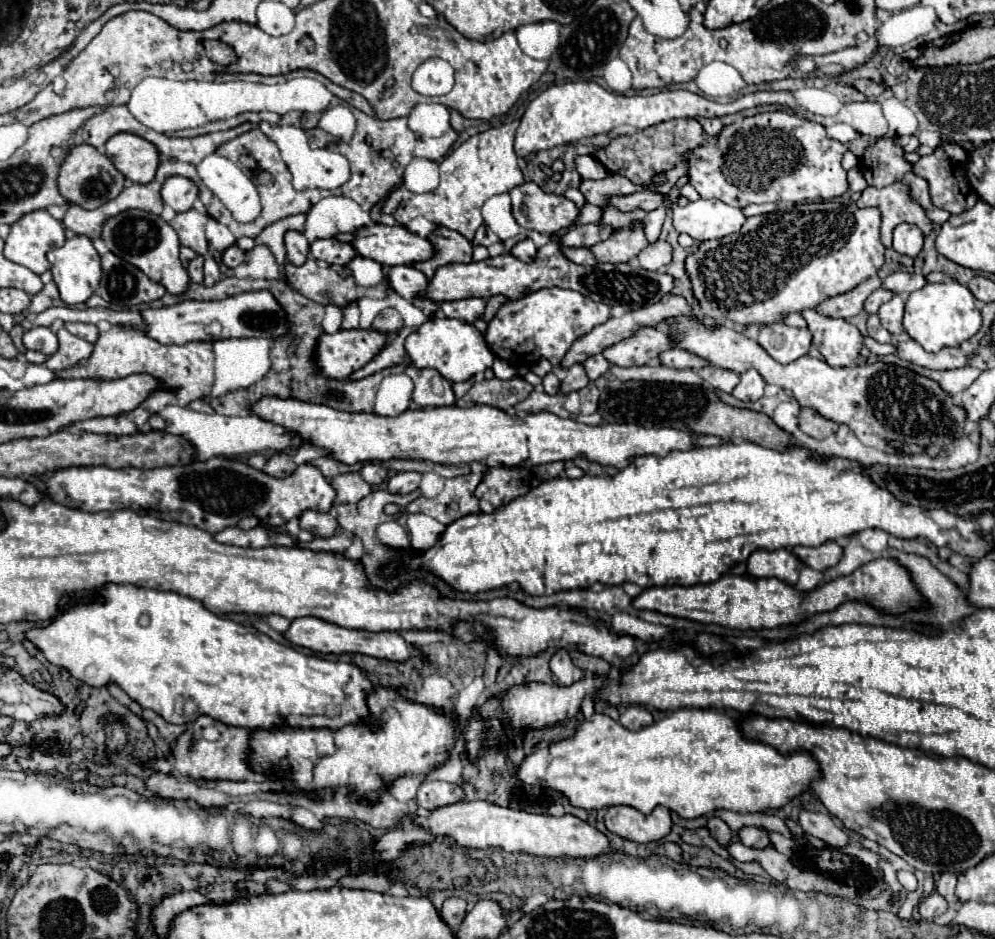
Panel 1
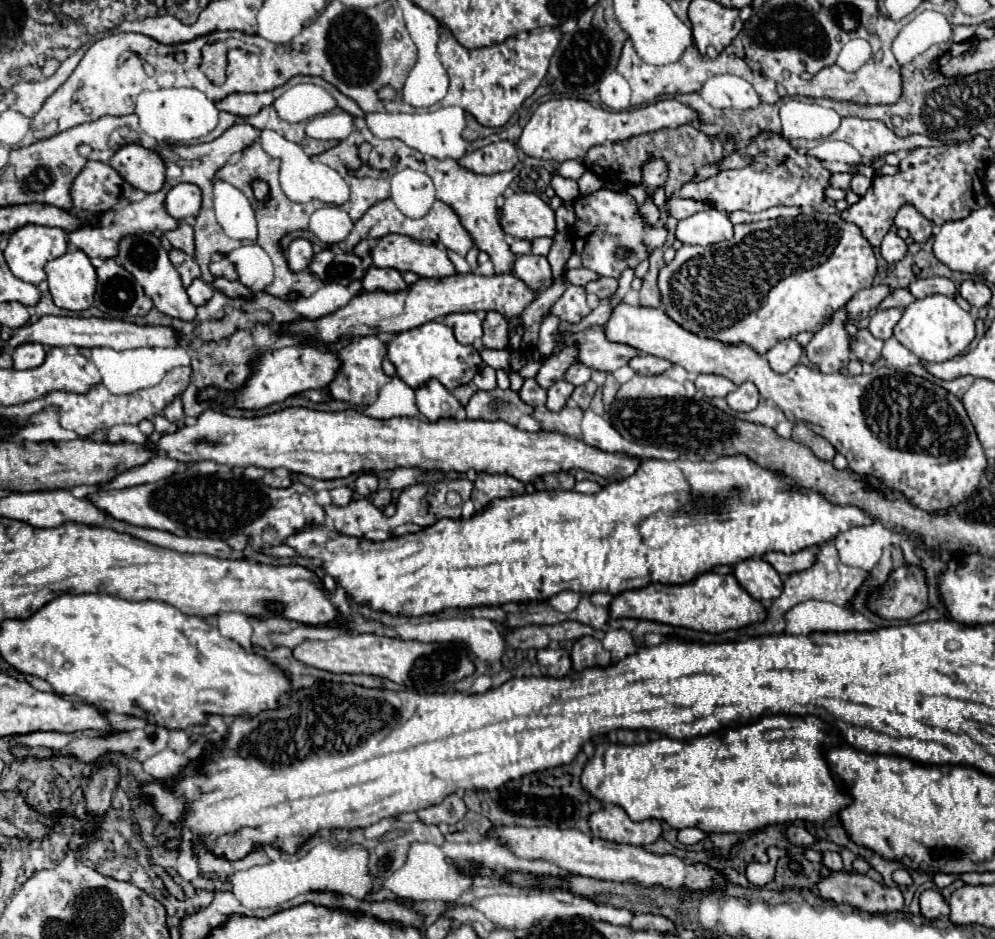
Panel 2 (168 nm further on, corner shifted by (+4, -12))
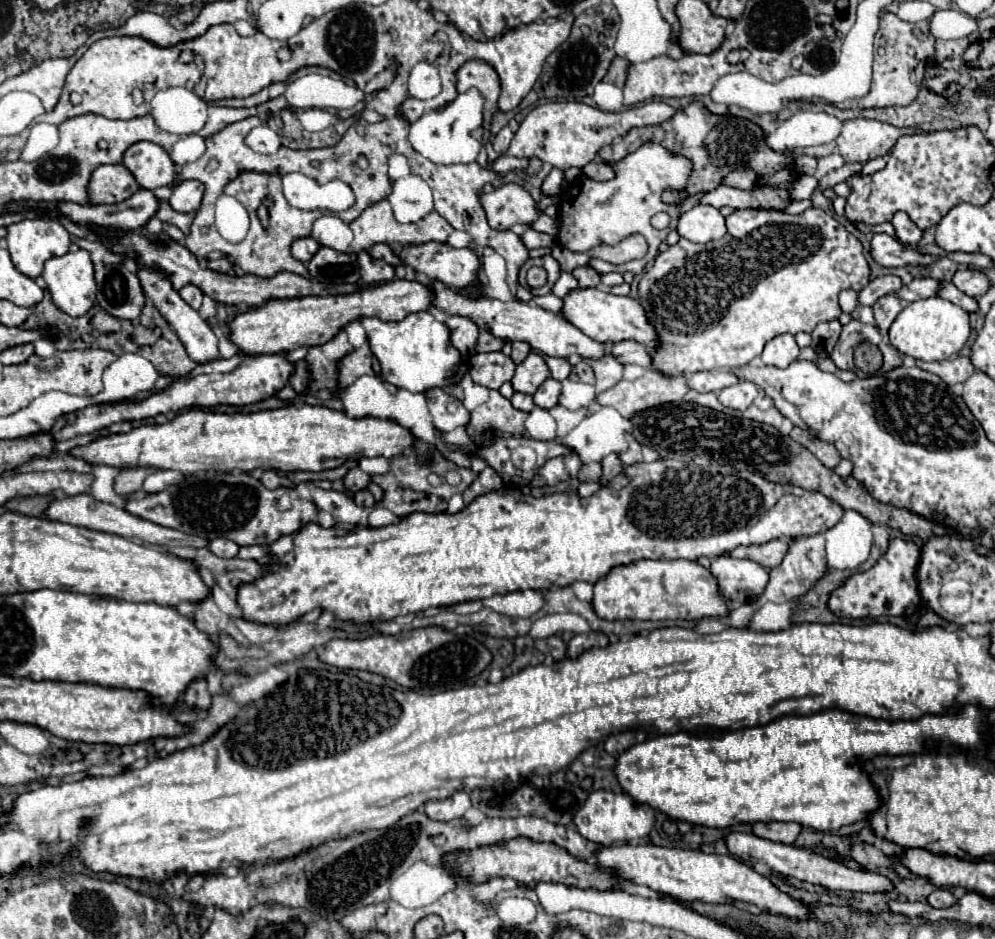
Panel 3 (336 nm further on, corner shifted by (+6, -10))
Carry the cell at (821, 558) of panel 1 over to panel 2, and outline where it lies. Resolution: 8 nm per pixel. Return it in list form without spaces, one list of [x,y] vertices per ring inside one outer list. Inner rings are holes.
[[[801,550],[797,554],[783,554],[783,552],[769,552],[763,556],[781,576],[789,576],[793,572],[803,572],[805,568],[813,566],[815,550]]]

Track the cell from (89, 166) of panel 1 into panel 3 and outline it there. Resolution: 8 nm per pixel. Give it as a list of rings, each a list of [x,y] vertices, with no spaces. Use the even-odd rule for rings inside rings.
[[[123,164],[99,166],[89,182],[89,198],[93,204],[117,204],[135,194],[141,186]]]

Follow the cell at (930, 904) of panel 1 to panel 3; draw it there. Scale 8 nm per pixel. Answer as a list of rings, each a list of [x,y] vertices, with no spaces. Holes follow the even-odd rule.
[[[937,888],[935,892],[931,892],[929,896],[929,904],[933,908],[947,908],[947,906],[953,906],[957,902],[957,898],[951,894],[951,890],[947,888]]]

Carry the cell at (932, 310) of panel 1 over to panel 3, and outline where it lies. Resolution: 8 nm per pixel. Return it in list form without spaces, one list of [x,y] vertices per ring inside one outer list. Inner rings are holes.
[[[933,296],[911,302],[903,308],[903,312],[895,318],[895,322],[889,328],[889,342],[905,356],[925,362],[935,362],[935,360],[945,360],[951,354],[957,354],[965,346],[969,334],[971,334],[969,314],[963,308],[955,306],[953,302]]]

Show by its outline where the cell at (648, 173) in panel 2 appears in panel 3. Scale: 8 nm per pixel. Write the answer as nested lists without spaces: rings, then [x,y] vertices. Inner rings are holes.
[[[645,142],[635,152],[627,154],[625,158],[611,162],[611,168],[615,172],[613,180],[597,182],[587,176],[581,176],[577,182],[565,188],[559,202],[559,242],[563,248],[571,252],[589,252],[595,246],[607,244],[615,246],[623,238],[631,234],[643,234],[649,242],[649,252],[639,260],[629,260],[625,264],[609,264],[599,258],[591,258],[589,266],[595,268],[599,274],[607,272],[631,272],[639,274],[645,270],[645,264],[657,256],[659,244],[667,238],[667,234],[677,226],[677,218],[681,214],[681,204],[665,204],[661,200],[661,194],[665,188],[671,188],[675,192],[683,192],[691,174],[691,160],[683,154],[675,154],[661,144]],[[657,212],[667,212],[671,216],[671,222],[663,230],[655,230],[651,226],[651,216]]]

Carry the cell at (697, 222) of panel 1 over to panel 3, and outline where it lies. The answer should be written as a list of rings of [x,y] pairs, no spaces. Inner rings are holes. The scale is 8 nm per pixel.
[[[699,204],[679,216],[677,232],[679,232],[679,236],[683,236],[691,242],[705,244],[705,242],[723,238],[727,228],[725,228],[725,218],[721,216],[721,212],[717,208]]]

